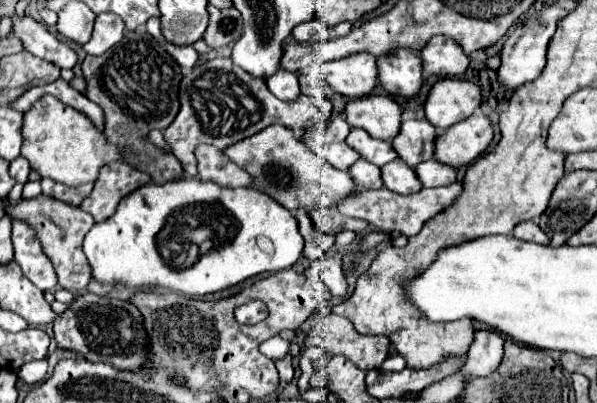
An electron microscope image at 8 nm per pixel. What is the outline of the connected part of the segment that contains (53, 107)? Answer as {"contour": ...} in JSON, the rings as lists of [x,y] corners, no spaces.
{"contour":[[[48,94],[36,100],[28,114],[24,112],[20,154],[40,176],[52,178],[64,186],[80,186],[92,182],[98,178],[98,170],[104,164],[120,160],[116,146],[108,144],[104,134],[98,132],[84,114],[64,106],[60,100]]]}

